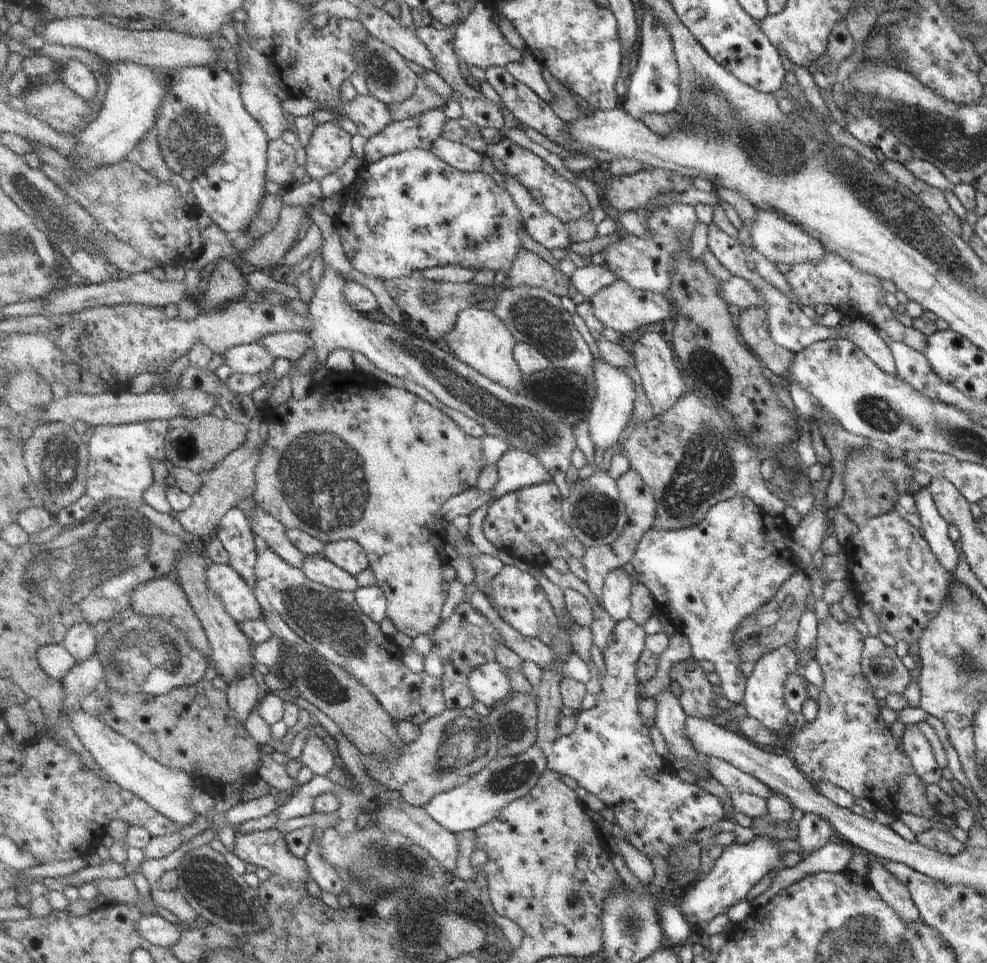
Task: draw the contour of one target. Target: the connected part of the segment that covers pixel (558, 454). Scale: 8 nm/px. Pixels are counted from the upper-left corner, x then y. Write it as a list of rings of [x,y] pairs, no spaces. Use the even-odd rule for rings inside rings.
[[[323,265],[323,273],[308,305],[309,313],[315,320],[315,328],[310,334],[319,362],[324,363],[329,352],[345,349],[393,376],[427,388],[440,402],[481,424],[487,435],[507,440],[511,448],[527,450],[529,454],[537,456],[553,480],[559,486],[565,486],[567,472],[573,466],[571,456],[578,448],[578,440],[571,425],[557,418],[555,412],[543,404],[527,398],[523,392],[512,391],[479,374],[444,345],[424,339],[401,325],[388,326],[373,322],[363,313],[355,312],[347,302],[347,296],[343,296],[346,286],[347,280],[337,268]]]

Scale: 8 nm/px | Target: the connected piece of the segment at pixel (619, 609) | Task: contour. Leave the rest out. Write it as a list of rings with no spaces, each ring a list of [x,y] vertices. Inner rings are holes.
[[[617,568],[605,579],[603,602],[605,610],[616,623],[629,618],[631,614],[633,584],[629,577],[631,575],[629,576],[622,568]]]

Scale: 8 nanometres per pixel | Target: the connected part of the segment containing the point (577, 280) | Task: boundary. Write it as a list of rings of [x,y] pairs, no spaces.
[[[593,263],[577,268],[575,274],[570,278],[578,293],[582,294],[587,300],[606,286],[621,281],[621,278],[617,278],[605,264],[595,265]]]

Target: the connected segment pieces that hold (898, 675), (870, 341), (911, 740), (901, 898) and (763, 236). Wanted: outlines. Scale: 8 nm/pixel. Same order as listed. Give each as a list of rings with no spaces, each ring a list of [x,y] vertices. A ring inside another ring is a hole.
[[[870,635],[862,638],[863,648],[859,657],[859,670],[871,688],[883,688],[893,694],[902,694],[910,677],[907,669],[895,655],[894,648],[887,647],[881,640]]]
[[[854,318],[847,326],[839,325],[837,336],[841,336],[841,339],[849,340],[851,344],[855,344],[885,374],[889,374],[891,378],[898,378],[891,352],[887,350],[887,346],[883,344],[871,325],[865,324],[859,318]]]
[[[915,725],[903,726],[901,744],[902,752],[909,760],[909,765],[919,780],[925,785],[937,785],[937,782],[942,778],[941,769],[938,768],[934,760],[928,740],[924,738]]]
[[[869,857],[869,870],[866,880],[879,896],[879,899],[895,912],[903,924],[914,924],[919,921],[917,910],[911,903],[907,890],[893,876],[882,868],[877,858]]]
[[[755,209],[755,222],[749,224],[749,226],[743,227],[749,234],[749,240],[751,240],[751,246],[755,252],[759,252],[765,260],[769,262],[782,262],[783,264],[805,264],[805,262],[817,262],[823,258],[825,250],[815,240],[811,238],[809,234],[801,232],[791,222],[787,222],[785,218],[777,218],[775,212],[769,212],[769,210]]]

